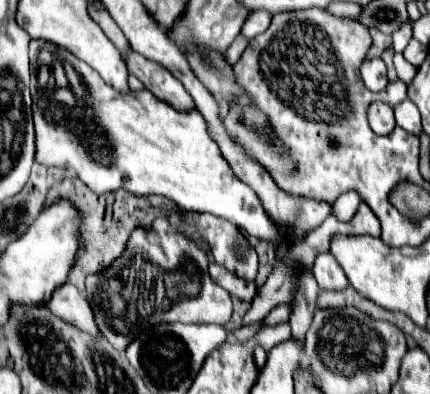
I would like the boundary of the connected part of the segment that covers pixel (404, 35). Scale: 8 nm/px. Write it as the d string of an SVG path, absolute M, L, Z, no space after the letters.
M408 22L406 26L400 26L400 30L392 36L392 40L394 40L394 44L392 44L394 52L404 52L404 48L410 42L410 38L412 38L412 28L410 28L410 22Z

